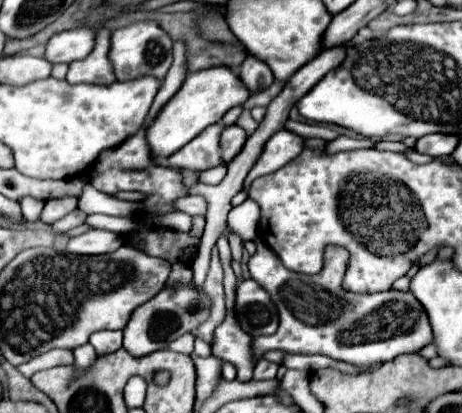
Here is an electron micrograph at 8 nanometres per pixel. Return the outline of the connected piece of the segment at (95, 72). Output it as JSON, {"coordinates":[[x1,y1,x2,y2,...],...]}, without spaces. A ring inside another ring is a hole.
{"coordinates":[[102,27,96,33,96,43,94,43,92,53,82,61,70,63,66,81,72,85,76,83,92,83,92,85,114,83,114,73,108,61,108,49,110,49,110,31]]}

